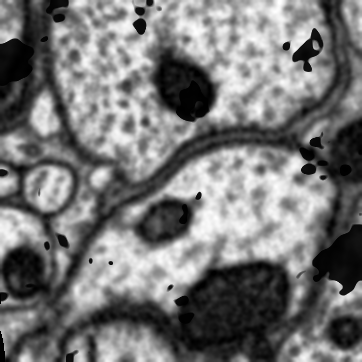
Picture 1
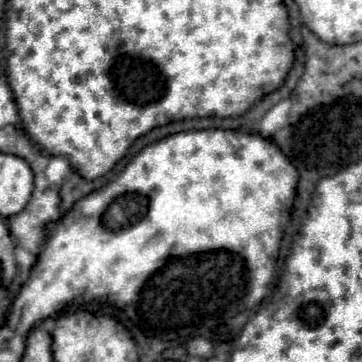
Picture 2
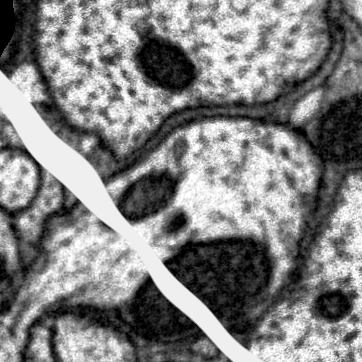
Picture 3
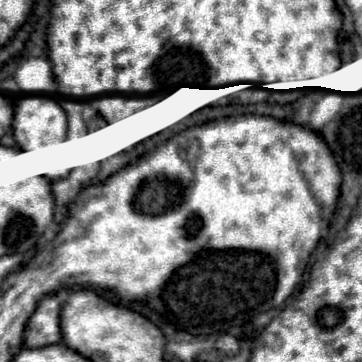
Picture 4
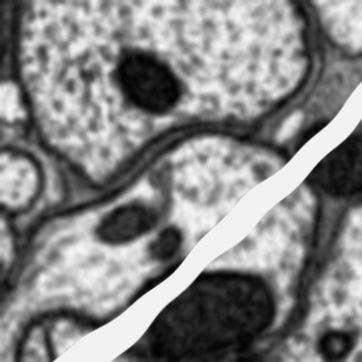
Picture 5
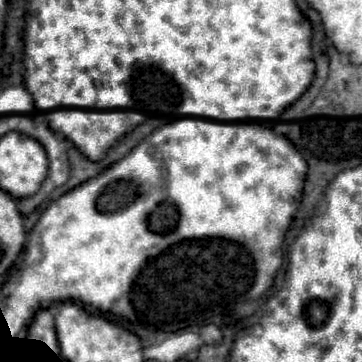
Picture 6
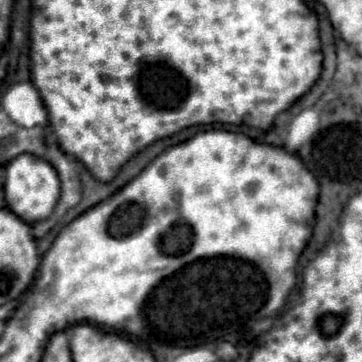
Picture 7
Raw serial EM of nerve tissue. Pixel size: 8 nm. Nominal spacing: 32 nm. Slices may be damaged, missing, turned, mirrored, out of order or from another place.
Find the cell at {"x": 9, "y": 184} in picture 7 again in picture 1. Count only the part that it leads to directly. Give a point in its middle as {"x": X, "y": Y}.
{"x": 49, "y": 184}

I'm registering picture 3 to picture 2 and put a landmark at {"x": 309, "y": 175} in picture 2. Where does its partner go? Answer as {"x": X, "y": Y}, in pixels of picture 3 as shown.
{"x": 336, "y": 166}

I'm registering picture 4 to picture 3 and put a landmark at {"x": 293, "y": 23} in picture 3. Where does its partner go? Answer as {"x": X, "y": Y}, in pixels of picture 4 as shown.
{"x": 309, "y": 37}

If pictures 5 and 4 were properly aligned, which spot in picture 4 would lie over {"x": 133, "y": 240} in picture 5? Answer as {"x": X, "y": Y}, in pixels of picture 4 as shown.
{"x": 158, "y": 218}

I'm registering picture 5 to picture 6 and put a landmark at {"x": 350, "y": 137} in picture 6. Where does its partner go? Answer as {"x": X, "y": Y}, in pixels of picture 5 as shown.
{"x": 360, "y": 169}

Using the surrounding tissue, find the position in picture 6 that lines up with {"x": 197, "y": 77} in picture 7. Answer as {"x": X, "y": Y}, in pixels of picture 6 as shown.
{"x": 188, "y": 85}

